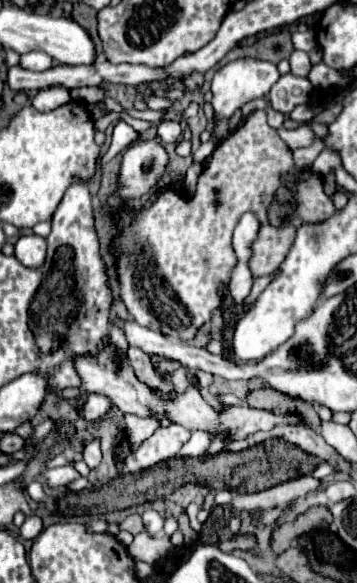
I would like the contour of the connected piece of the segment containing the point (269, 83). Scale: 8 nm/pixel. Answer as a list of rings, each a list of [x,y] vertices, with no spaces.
[[[238,58],[234,62],[228,62],[222,66],[214,78],[212,78],[212,108],[214,108],[214,130],[212,130],[212,139],[201,144],[201,146],[192,154],[193,161],[203,163],[207,157],[211,156],[216,148],[218,141],[225,138],[228,134],[229,120],[234,116],[238,108],[248,104],[250,100],[262,98],[270,92],[270,88],[278,82],[280,72],[276,64],[258,60],[258,58]]]

